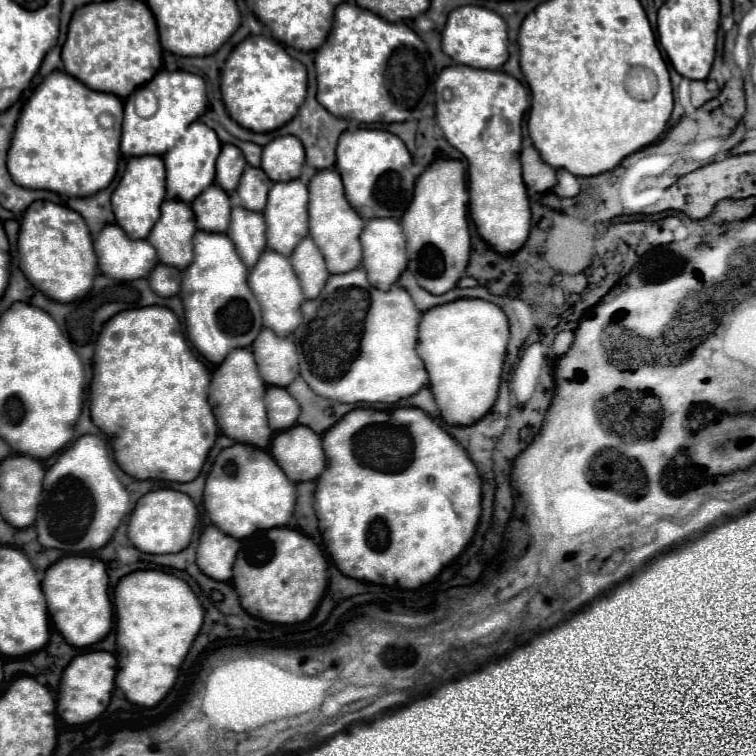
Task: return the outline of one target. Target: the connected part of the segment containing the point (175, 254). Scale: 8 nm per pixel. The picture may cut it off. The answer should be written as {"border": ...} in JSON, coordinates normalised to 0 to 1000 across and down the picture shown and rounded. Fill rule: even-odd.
{"border":[[[221,263],[213,271],[213,287],[200,303],[194,319],[202,321],[210,345],[234,356],[250,353],[255,345],[255,308],[261,306],[255,276],[250,269]]]}

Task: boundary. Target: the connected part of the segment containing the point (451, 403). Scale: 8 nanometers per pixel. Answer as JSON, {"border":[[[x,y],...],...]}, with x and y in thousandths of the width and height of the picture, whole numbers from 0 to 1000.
{"border":[[[604,396],[560,414],[552,470],[567,491],[567,515],[594,562],[626,562],[649,544],[663,507],[671,448],[671,417],[642,396]]]}

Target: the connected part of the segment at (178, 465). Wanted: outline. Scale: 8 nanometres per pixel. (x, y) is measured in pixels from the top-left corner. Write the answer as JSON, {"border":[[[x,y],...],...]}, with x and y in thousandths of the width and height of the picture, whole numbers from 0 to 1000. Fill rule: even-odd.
{"border":[[[213,403],[149,417],[126,456],[120,554],[144,578],[157,618],[179,634],[255,636],[290,567],[274,530],[276,491],[245,451],[234,417]]]}

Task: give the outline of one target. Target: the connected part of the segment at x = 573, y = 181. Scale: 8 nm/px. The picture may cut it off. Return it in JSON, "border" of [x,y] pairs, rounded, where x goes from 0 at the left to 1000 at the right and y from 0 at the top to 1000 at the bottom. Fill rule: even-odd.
{"border":[[[737,224],[737,247],[731,250],[739,261],[761,261],[766,255],[766,239],[753,226]]]}

